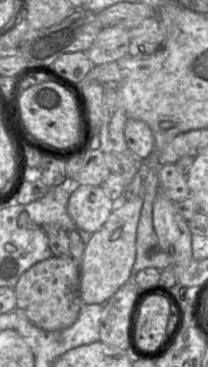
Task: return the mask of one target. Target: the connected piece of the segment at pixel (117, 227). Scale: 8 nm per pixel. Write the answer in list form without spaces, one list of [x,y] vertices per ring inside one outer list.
[[[138,195],[115,208],[102,227],[91,234],[80,265],[80,297],[83,303],[104,304],[120,287],[131,280],[142,206],[143,195]]]

